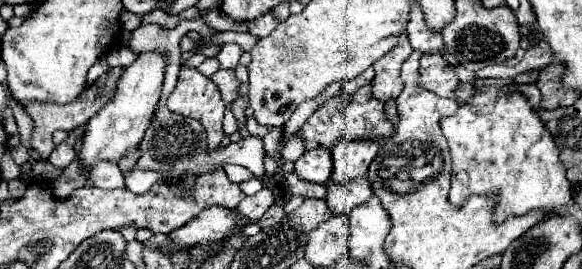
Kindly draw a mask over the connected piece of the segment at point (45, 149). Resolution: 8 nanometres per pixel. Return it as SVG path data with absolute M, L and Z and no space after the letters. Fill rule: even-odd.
M117 66L117 68L111 68L109 72L105 72L103 76L99 76L97 82L93 82L91 86L87 86L87 88L83 90L83 94L81 94L75 102L71 102L71 104L67 104L67 106L51 106L51 104L47 104L47 106L39 106L39 104L33 106L33 104L29 104L29 106L27 106L27 114L33 118L33 124L35 124L35 132L33 132L31 144L33 144L33 148L39 152L41 162L49 160L49 154L51 154L51 150L53 150L51 134L53 134L55 130L71 132L71 130L77 130L77 128L85 126L87 120L89 120L93 114L97 114L97 110L101 110L101 106L105 106L105 102L109 102L109 98L113 98L113 90L117 90L117 78L121 76L121 70L123 70L123 68L119 68L119 66Z

